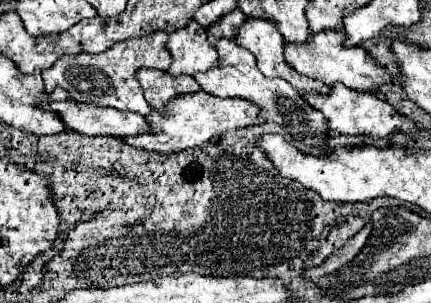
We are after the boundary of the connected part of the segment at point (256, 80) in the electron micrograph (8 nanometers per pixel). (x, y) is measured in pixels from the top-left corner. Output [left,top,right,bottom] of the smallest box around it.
[194,39,328,155]

